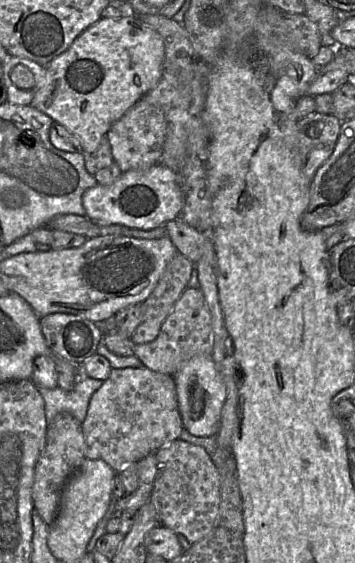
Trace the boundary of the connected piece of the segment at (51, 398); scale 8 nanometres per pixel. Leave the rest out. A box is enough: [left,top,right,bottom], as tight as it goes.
[36,375,103,425]

